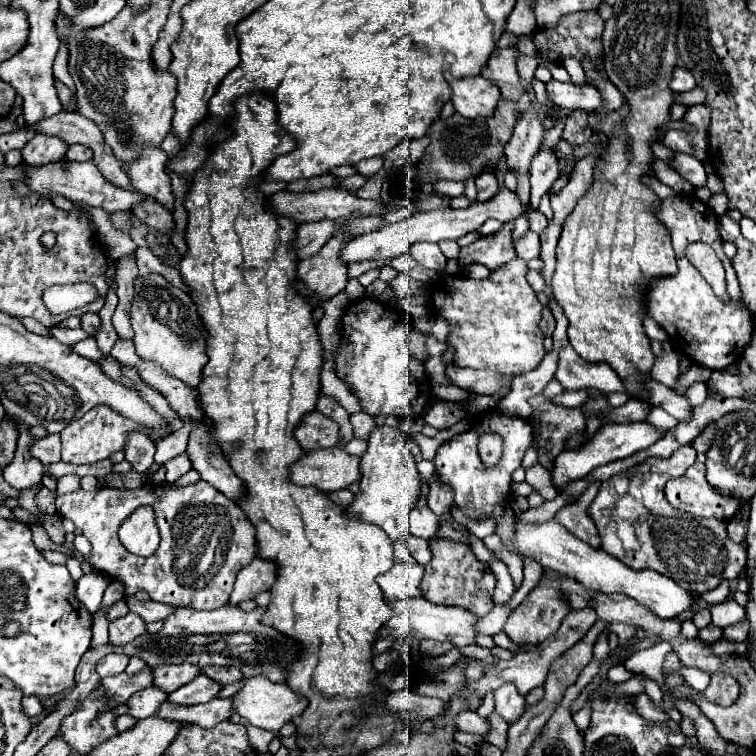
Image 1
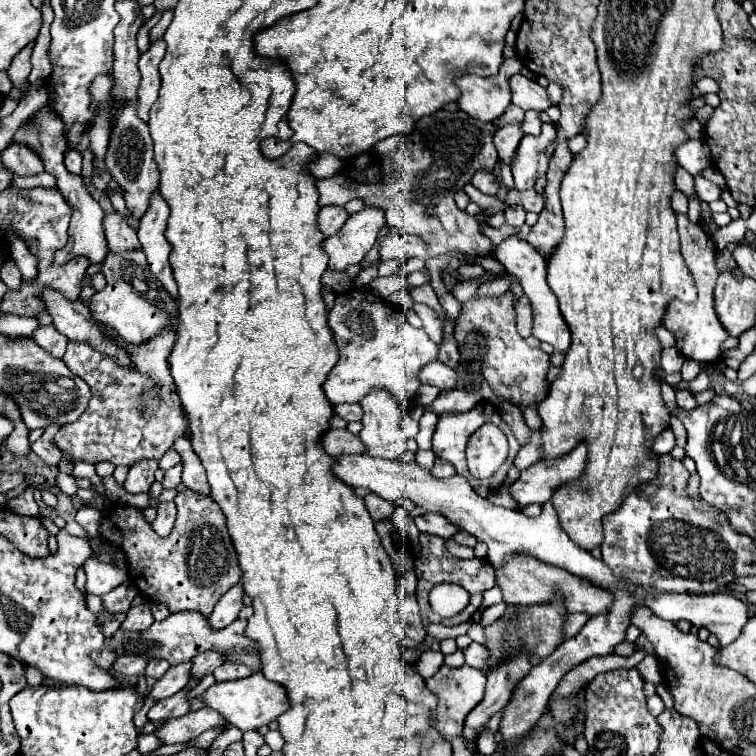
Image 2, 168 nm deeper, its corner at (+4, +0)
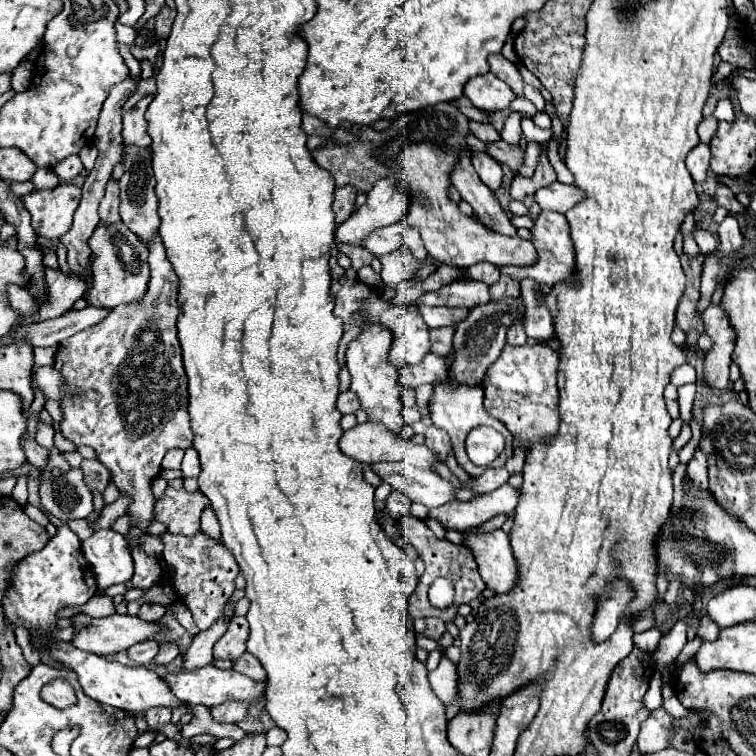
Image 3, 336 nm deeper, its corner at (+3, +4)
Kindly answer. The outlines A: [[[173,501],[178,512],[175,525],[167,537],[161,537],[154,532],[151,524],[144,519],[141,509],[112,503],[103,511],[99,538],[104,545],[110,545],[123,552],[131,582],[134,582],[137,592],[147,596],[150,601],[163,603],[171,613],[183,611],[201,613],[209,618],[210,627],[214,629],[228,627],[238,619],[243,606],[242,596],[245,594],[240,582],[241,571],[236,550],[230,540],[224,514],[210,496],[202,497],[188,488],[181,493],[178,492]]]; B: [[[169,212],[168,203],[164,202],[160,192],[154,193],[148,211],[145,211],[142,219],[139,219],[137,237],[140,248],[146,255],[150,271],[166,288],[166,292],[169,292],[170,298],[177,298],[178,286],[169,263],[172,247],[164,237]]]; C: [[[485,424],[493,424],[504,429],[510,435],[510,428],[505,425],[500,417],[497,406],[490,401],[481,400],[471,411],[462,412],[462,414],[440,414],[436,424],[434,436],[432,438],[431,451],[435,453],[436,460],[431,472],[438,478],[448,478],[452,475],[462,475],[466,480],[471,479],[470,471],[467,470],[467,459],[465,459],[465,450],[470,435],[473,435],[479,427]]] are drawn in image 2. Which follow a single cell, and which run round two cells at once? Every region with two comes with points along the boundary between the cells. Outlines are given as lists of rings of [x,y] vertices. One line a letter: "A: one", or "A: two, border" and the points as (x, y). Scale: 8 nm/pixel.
A: two, border (239, 582), (234, 584), (213, 605), (208, 617)
B: one
C: two, border (436, 456), (445, 458), (454, 467), (456, 473)

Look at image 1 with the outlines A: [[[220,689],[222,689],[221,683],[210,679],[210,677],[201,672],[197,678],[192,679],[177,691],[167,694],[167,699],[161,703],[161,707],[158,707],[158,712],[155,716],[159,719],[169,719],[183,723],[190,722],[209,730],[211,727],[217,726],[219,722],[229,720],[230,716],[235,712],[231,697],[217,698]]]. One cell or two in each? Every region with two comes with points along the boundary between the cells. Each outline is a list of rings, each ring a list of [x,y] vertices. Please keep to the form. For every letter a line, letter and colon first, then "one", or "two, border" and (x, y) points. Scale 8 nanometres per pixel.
A: two, border (216, 698), (192, 705), (176, 705), (167, 699)

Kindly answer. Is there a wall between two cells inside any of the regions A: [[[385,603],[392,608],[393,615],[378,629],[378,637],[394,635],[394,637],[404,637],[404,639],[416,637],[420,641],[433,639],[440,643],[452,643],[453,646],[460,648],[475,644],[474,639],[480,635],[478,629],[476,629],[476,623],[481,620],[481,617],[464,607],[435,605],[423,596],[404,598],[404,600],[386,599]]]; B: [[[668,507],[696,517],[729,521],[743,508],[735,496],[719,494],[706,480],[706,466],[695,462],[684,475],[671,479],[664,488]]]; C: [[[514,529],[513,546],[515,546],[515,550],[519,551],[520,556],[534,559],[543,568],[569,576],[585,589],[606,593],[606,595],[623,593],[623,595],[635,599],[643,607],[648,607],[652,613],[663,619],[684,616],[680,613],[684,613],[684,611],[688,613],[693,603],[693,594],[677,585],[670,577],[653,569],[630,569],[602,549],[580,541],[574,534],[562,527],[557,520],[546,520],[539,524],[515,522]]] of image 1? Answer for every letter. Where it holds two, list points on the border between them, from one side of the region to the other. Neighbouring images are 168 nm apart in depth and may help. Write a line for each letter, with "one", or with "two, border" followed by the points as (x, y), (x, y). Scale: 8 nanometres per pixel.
A: one
B: one
C: one

